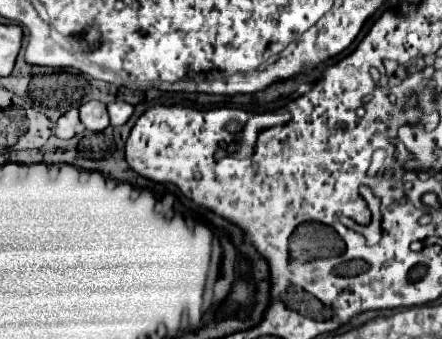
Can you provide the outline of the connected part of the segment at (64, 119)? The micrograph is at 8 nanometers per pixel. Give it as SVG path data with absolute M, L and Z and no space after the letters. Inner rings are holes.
M71 109L57 119L57 123L53 127L53 133L59 139L71 139L77 131L77 125L79 125L79 113L77 113L77 109Z

